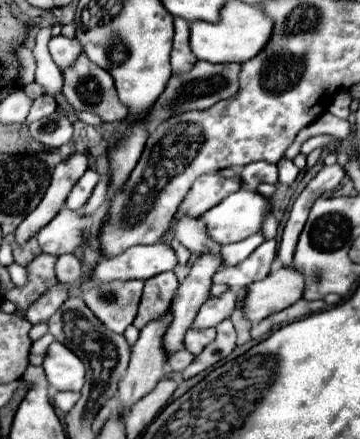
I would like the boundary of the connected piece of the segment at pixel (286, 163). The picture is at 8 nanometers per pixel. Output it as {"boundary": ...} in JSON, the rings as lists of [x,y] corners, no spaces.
{"boundary":[[[281,159],[277,167],[279,167],[279,183],[283,185],[291,185],[299,175],[299,169],[293,165],[291,159]]]}

